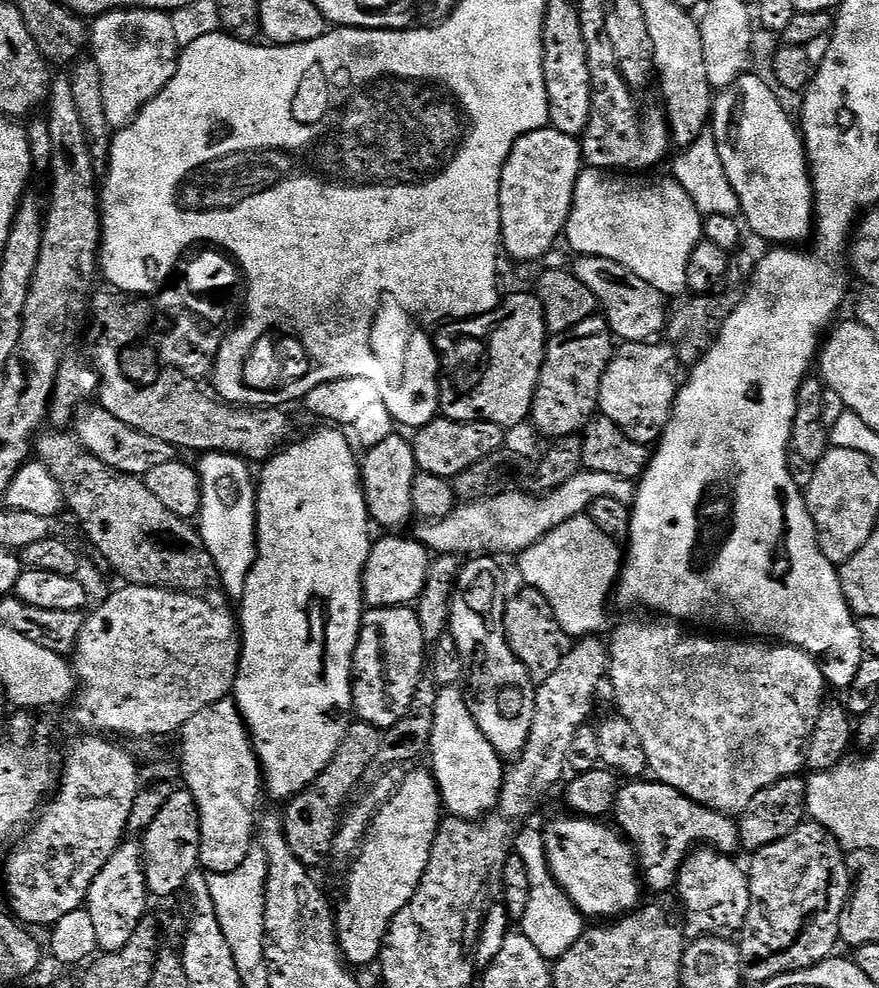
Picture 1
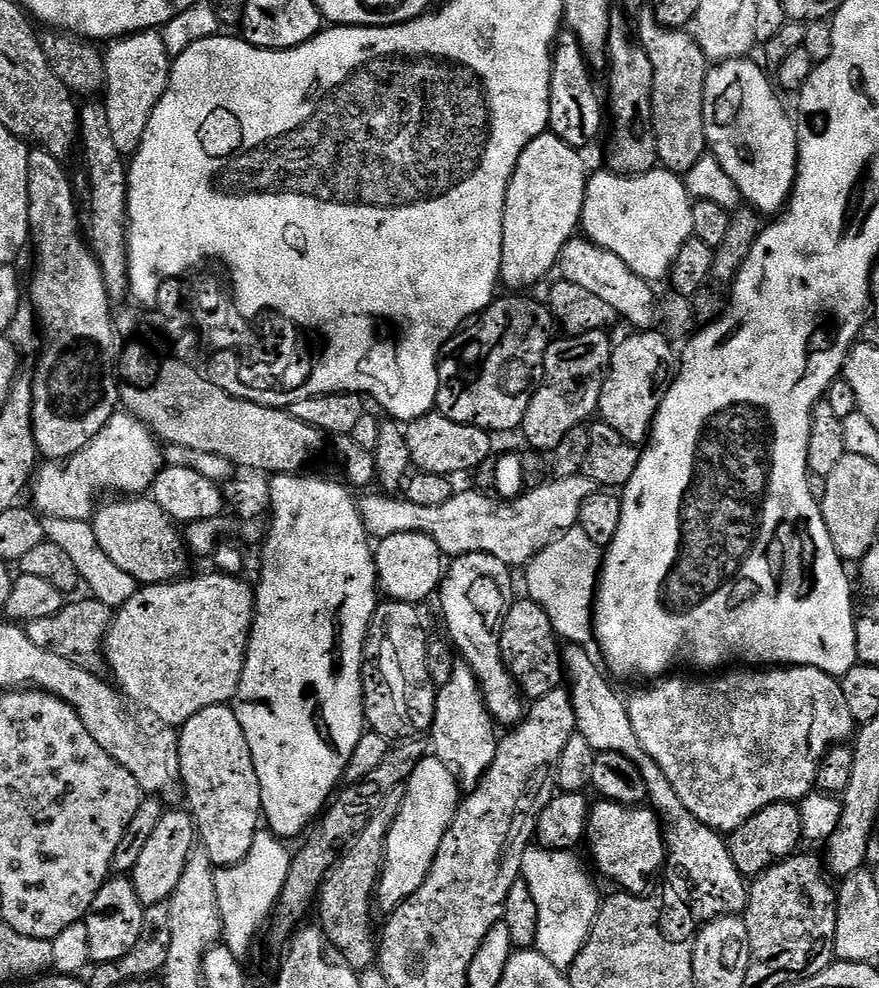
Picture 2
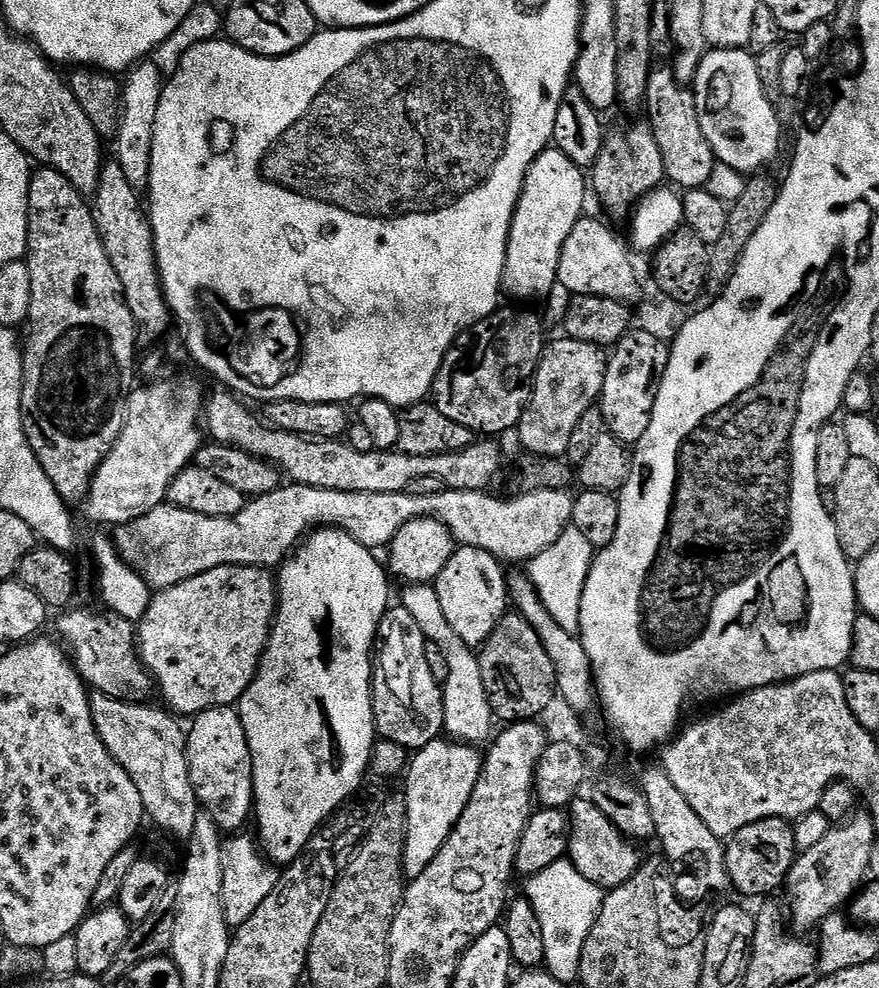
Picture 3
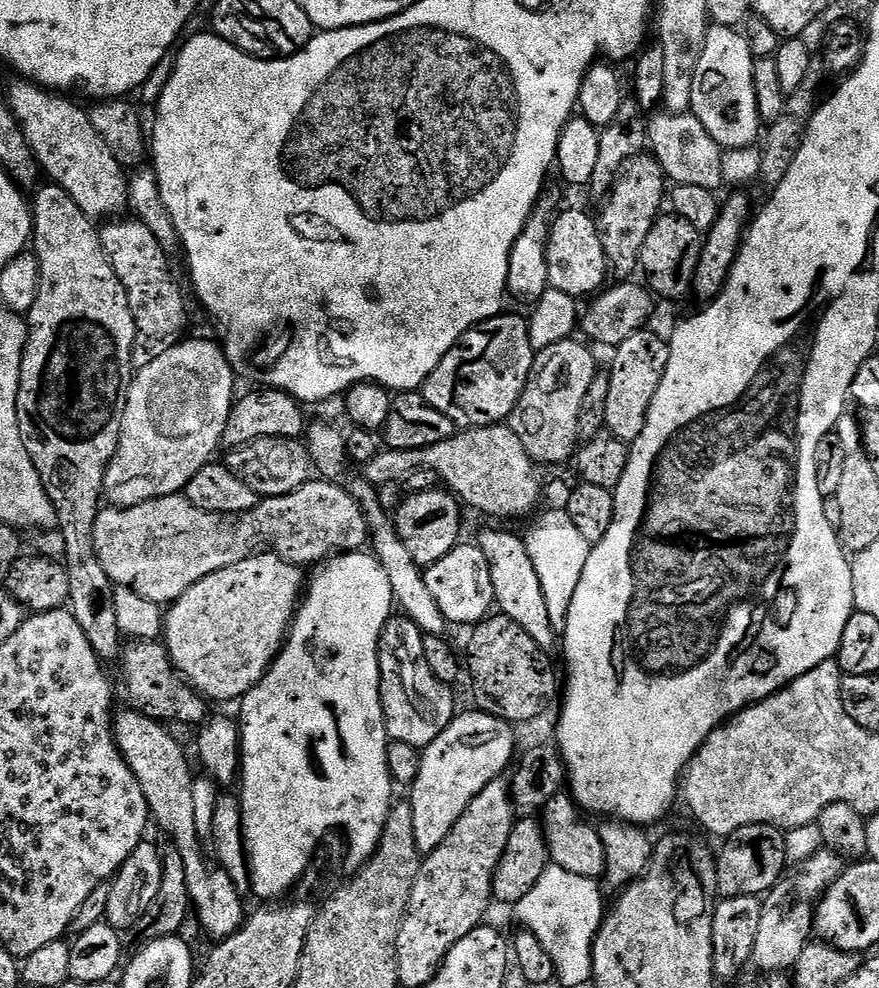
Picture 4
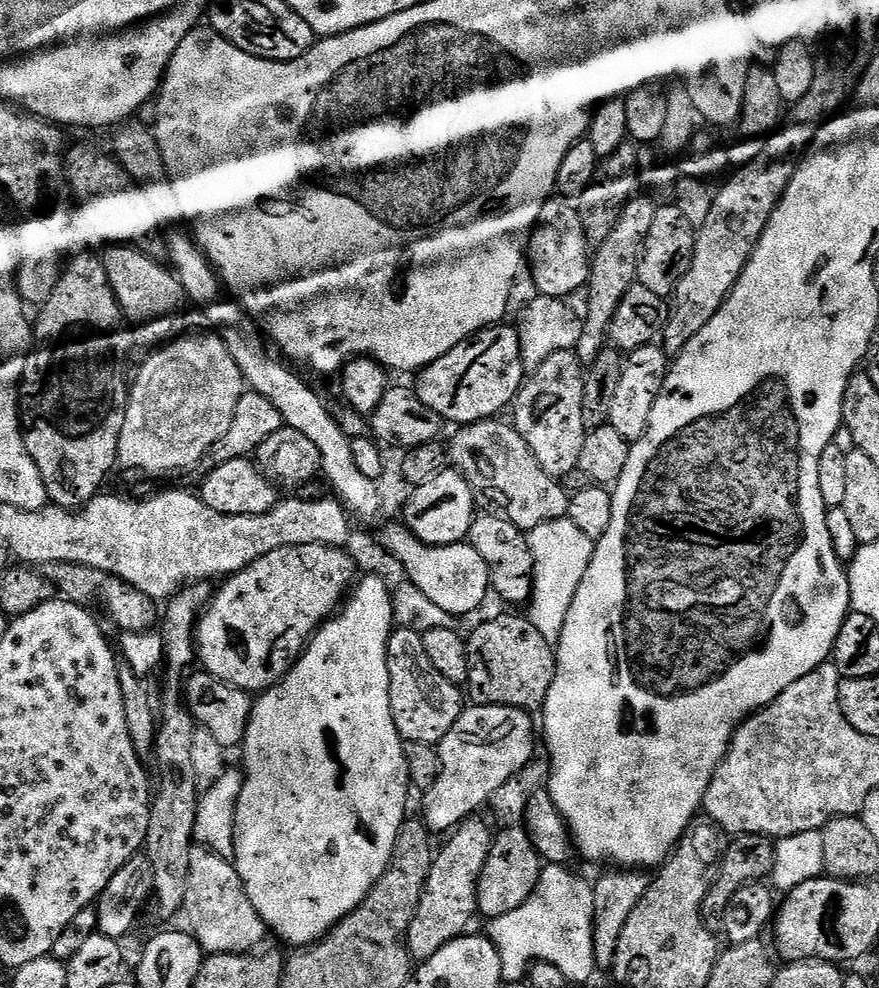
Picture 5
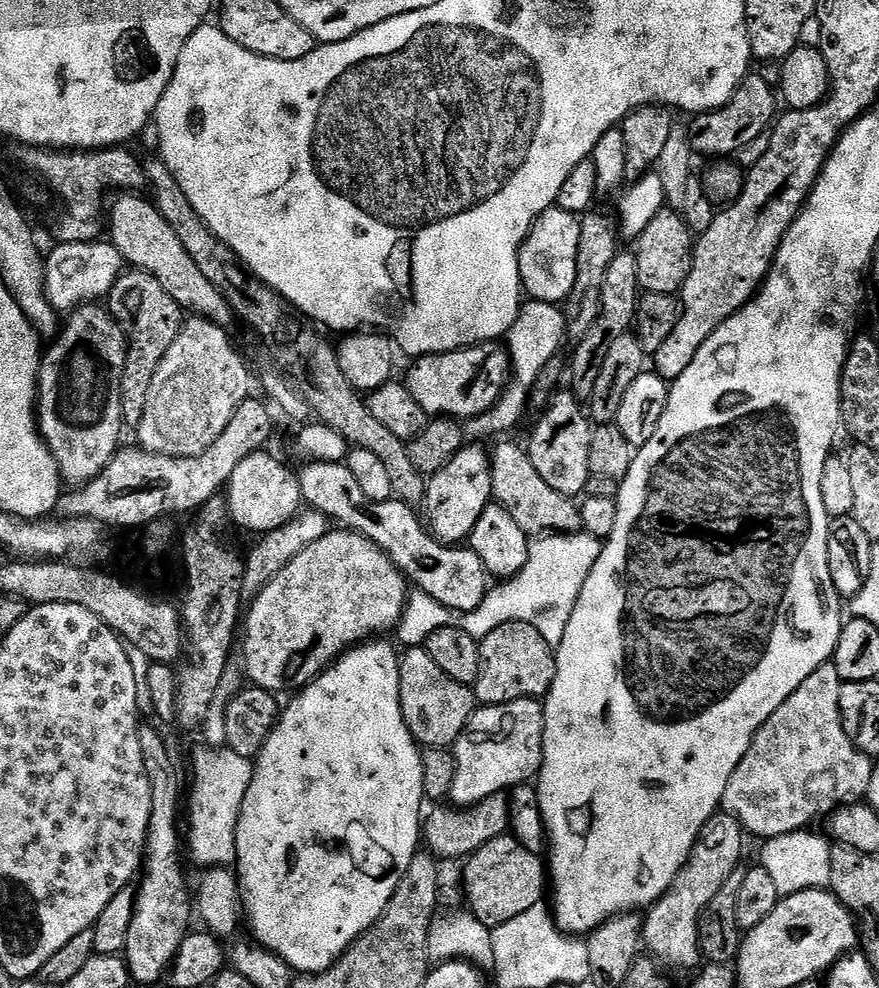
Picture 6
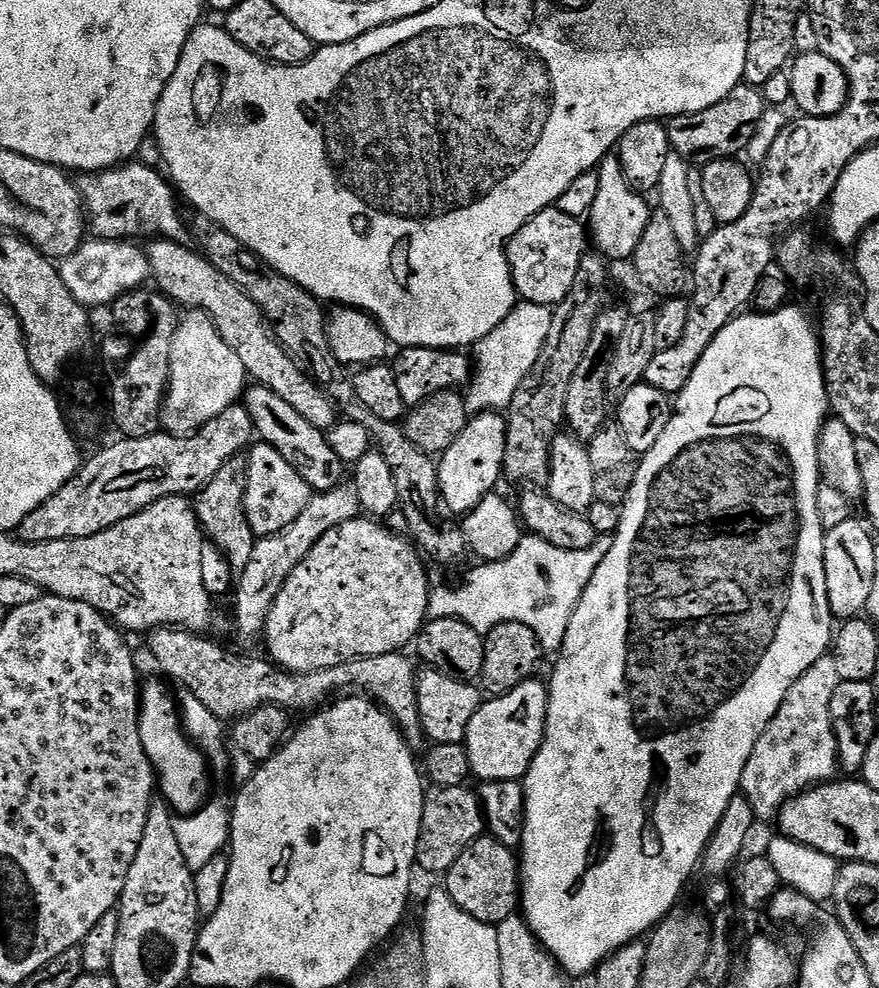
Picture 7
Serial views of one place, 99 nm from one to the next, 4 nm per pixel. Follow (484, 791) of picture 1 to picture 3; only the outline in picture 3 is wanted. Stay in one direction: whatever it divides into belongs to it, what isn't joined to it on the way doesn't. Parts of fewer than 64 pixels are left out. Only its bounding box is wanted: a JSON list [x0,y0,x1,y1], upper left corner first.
[402,584,494,746]

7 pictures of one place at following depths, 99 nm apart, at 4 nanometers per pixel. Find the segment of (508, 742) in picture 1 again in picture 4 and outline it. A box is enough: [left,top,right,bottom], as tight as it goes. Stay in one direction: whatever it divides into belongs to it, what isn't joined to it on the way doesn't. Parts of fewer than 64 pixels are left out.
[424,542,494,626]

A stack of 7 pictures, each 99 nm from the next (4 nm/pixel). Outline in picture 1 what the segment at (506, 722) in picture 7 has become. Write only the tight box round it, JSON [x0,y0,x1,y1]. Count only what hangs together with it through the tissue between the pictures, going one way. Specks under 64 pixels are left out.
[335,767,441,965]

